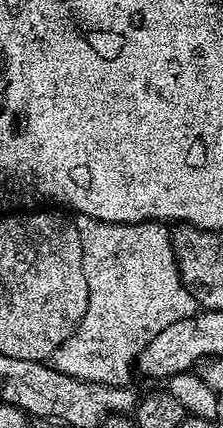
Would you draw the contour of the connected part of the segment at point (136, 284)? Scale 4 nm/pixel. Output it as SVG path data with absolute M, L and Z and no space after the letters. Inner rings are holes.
M80 215L74 217L73 223L81 238L81 258L85 282L89 286L89 306L85 306L85 314L75 327L75 332L49 360L61 374L69 374L85 382L112 384L122 388L132 383L131 372L133 376L133 365L138 361L141 350L145 350L145 346L149 346L149 342L153 342L153 338L157 338L165 326L173 326L173 322L181 322L186 316L195 315L197 305L183 285L171 237L168 229L163 229L166 227L162 223L110 224ZM175 296L180 296L184 304L179 304Z

